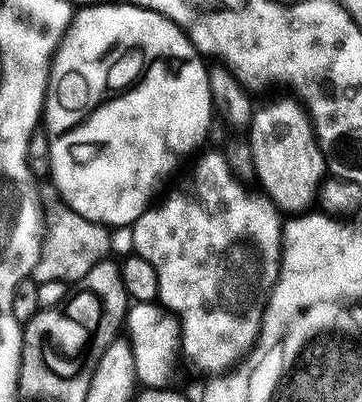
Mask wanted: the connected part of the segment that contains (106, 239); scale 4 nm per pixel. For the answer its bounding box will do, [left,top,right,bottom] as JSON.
[32,184,111,284]

